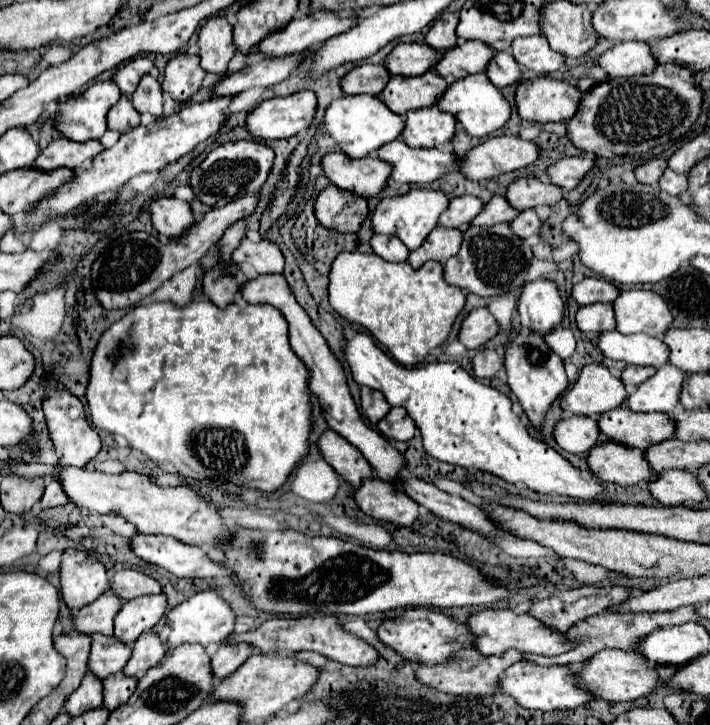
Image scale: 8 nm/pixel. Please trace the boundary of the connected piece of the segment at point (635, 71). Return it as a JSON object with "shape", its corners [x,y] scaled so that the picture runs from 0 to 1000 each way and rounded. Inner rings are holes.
{"shape":[[[873,58],[854,69],[839,88],[859,105],[899,105],[915,102],[924,94],[924,83],[915,74],[915,63],[910,58]]]}

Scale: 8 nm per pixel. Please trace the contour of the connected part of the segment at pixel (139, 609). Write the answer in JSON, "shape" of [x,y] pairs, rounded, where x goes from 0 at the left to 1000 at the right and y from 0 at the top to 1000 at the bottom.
{"shape":[[[231,817],[175,830],[161,852],[161,877],[175,883],[175,888],[186,888],[200,872],[217,866],[237,839],[237,822]]]}

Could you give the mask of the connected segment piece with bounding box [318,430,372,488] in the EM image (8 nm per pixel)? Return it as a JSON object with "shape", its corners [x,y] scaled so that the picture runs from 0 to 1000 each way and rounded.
{"shape":[[[459,593],[451,607],[448,618],[454,632],[499,673],[507,670],[507,665],[518,657],[524,657],[524,643],[513,634],[513,629],[479,599]]]}

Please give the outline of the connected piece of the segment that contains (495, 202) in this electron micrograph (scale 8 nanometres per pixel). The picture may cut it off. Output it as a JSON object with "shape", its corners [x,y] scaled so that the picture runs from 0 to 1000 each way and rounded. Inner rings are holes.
{"shape":[[[693,270],[693,276],[679,287],[679,292],[665,303],[665,312],[696,312],[704,306],[724,303],[730,290],[724,290],[710,270]]]}

